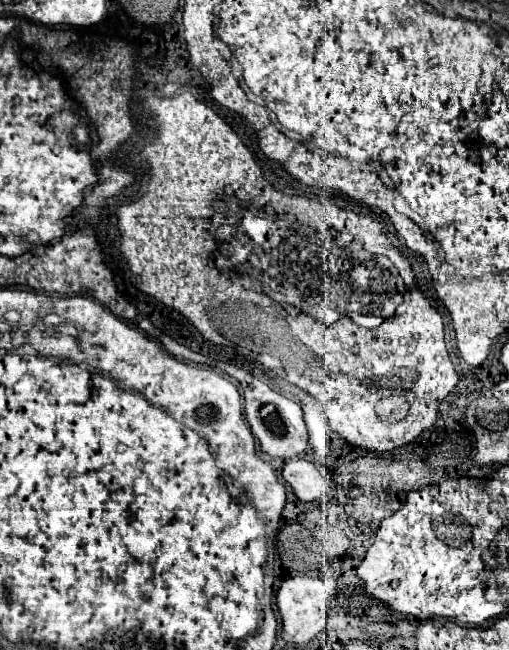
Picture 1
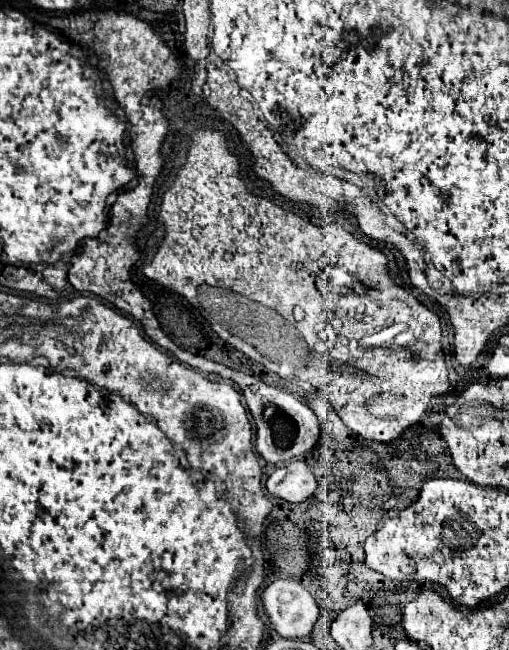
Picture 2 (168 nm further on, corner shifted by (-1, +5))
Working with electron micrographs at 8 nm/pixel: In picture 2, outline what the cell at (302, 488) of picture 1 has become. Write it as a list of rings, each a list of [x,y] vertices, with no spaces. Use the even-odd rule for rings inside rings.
[[[291,461],[283,467],[277,467],[273,475],[269,475],[265,487],[279,499],[299,503],[315,493],[317,481],[305,461]]]

